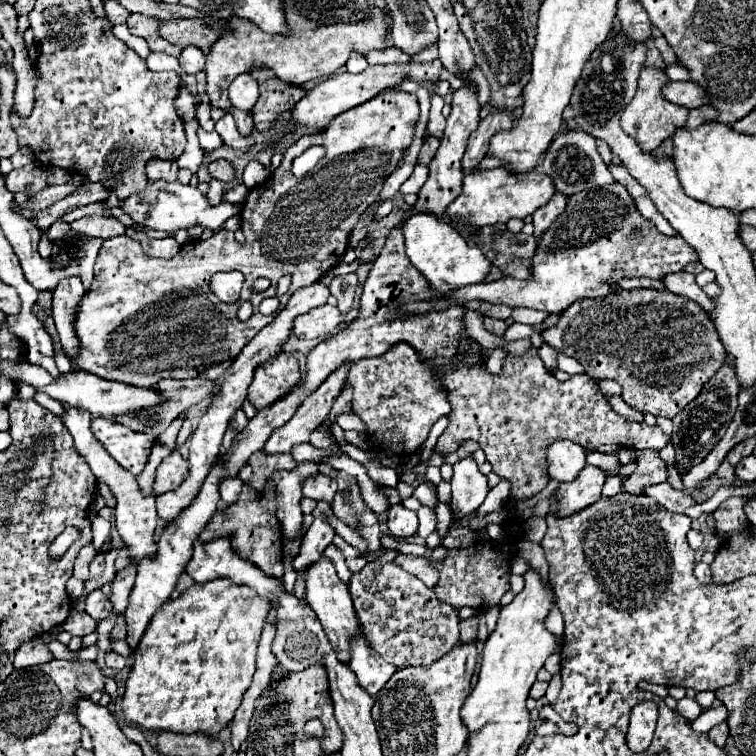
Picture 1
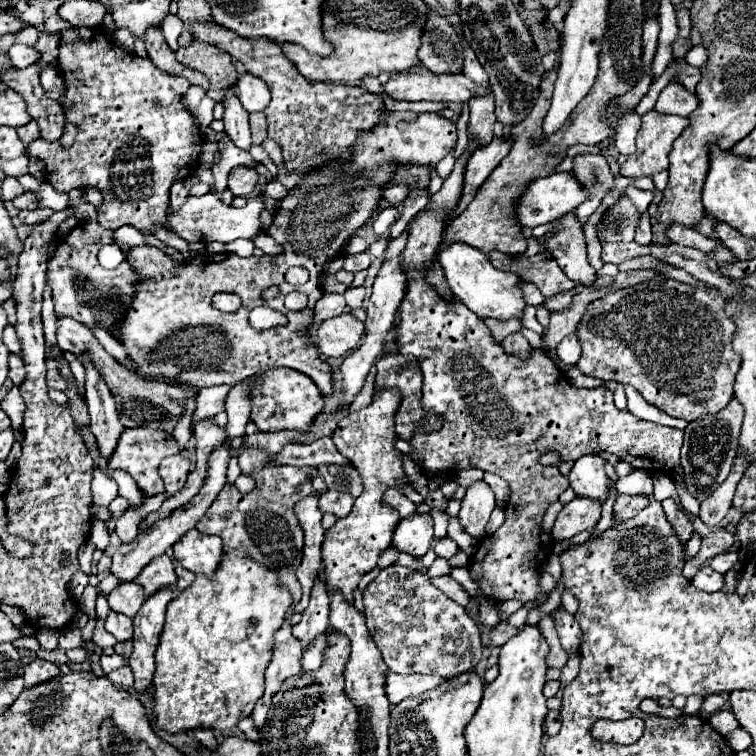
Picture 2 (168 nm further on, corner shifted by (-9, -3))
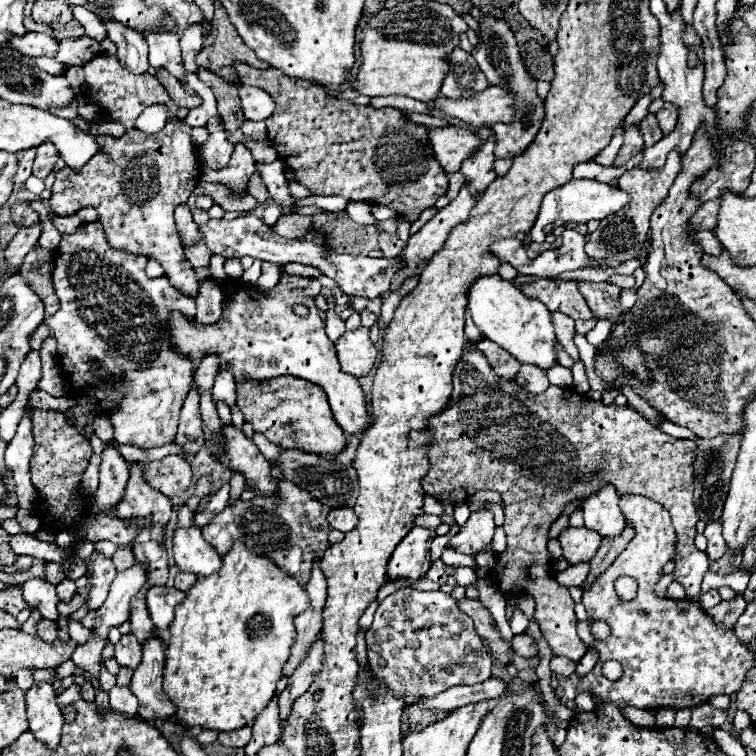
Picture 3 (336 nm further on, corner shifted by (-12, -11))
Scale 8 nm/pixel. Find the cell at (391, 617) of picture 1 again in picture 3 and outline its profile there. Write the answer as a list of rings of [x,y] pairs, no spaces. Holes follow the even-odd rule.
[[[396,590],[380,602],[370,632],[378,638],[376,642],[370,638],[368,644],[372,672],[406,702],[426,694],[434,696],[456,684],[472,686],[490,678],[492,658],[484,640],[476,634],[472,618],[456,608],[456,600],[450,594],[440,590]]]

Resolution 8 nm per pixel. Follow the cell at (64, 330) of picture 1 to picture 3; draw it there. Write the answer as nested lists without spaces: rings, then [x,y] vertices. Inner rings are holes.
[[[114,440],[104,442],[100,464],[100,486],[94,494],[90,512],[110,512],[110,508],[124,494],[124,482],[128,482],[128,462],[118,452]]]

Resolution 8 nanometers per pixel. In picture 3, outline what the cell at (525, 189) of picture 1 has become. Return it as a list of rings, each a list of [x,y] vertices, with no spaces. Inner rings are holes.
[[[572,178],[568,184],[560,186],[560,188],[554,188],[550,190],[544,200],[542,200],[542,206],[540,206],[540,214],[536,218],[536,224],[534,228],[530,230],[530,238],[534,242],[544,242],[544,228],[554,224],[558,220],[558,224],[576,224],[576,222],[588,222],[588,220],[602,220],[606,218],[608,214],[614,214],[618,212],[622,206],[626,206],[630,200],[630,196],[626,192],[622,192],[620,188],[612,188],[608,184],[602,184],[602,182],[596,182],[596,180],[578,180],[578,178]]]

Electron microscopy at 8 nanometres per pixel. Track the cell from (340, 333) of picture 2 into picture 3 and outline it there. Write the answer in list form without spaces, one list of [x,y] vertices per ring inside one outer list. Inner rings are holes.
[[[360,326],[356,330],[346,330],[336,340],[336,354],[342,372],[352,376],[364,376],[370,372],[378,358],[378,350],[368,336],[368,328]]]

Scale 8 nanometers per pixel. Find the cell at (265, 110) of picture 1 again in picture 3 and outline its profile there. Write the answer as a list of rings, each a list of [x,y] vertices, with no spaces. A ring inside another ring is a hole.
[[[238,60],[232,68],[236,70],[240,84],[260,86],[274,98],[276,110],[266,120],[268,140],[278,150],[286,166],[292,170],[296,180],[302,186],[306,186],[312,194],[322,194],[322,196],[338,194],[338,196],[344,196],[346,200],[386,204],[394,208],[408,222],[414,222],[424,208],[434,206],[436,200],[442,194],[446,194],[448,180],[446,180],[444,170],[440,168],[440,164],[434,160],[430,152],[426,126],[414,124],[400,110],[372,108],[370,104],[356,106],[354,102],[346,98],[336,98],[328,94],[322,84],[316,84],[312,80],[284,76],[276,68],[260,70],[260,68],[248,66],[246,62],[238,62]]]

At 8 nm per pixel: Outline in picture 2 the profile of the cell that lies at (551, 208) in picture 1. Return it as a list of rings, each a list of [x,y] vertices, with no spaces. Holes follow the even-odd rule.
[[[565,214],[559,218],[555,230],[557,232],[545,240],[545,246],[553,252],[567,278],[591,286],[597,280],[597,270],[587,260],[581,222],[573,214]]]

